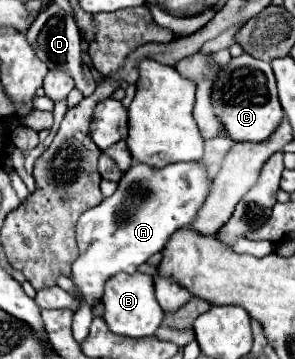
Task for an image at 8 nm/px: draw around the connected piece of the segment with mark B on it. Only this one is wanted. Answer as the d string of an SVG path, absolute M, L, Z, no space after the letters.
M118 273L114 277L110 277L106 281L106 289L104 289L104 321L108 323L110 331L118 333L118 335L126 335L126 337L148 337L154 335L158 325L162 323L164 311L156 301L156 293L154 293L154 277L144 275L144 273Z

